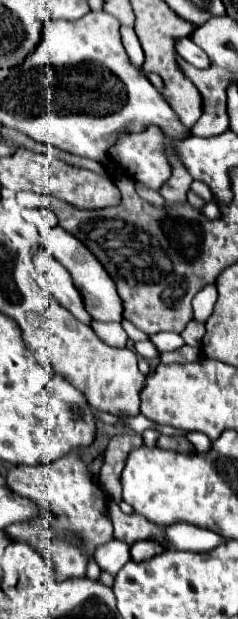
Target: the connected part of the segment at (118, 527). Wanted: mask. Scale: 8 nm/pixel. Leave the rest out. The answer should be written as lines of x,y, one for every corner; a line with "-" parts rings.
113,501
109,503
109,519
115,527
115,537
123,537
123,541
127,541
129,545
133,545
139,539
153,539
167,545
163,533
159,533
159,525
155,527
151,521
147,521
145,517
139,517
137,513
125,515
119,509
119,505

